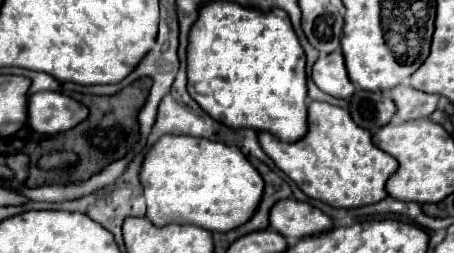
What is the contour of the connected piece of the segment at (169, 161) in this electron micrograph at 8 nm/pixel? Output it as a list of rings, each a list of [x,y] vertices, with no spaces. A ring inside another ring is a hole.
[[[161,137],[147,153],[141,167],[141,183],[147,201],[147,219],[157,225],[197,225],[213,233],[227,233],[245,225],[261,205],[265,183],[257,169],[229,145],[219,145],[217,141],[203,141],[199,137]]]

